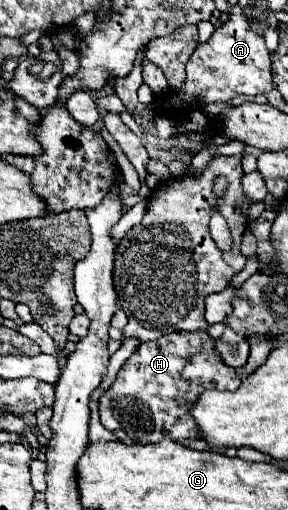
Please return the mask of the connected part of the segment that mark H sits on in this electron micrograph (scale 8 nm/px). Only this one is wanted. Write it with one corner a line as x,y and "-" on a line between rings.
206,331
172,333
162,337
160,341
142,343
128,359
128,363
122,365
114,383
104,391
104,395
98,401
100,421
108,431
112,431
118,437
118,441
126,445
148,445
158,443
162,439
172,439
178,443
188,439
196,441
202,439
202,435
198,435
198,427
190,417
190,407
194,407
194,399
198,399
198,395
202,395
202,391
206,389
236,391
238,385
240,379
236,371
222,363
222,357
218,355
218,351
214,351
214,339

